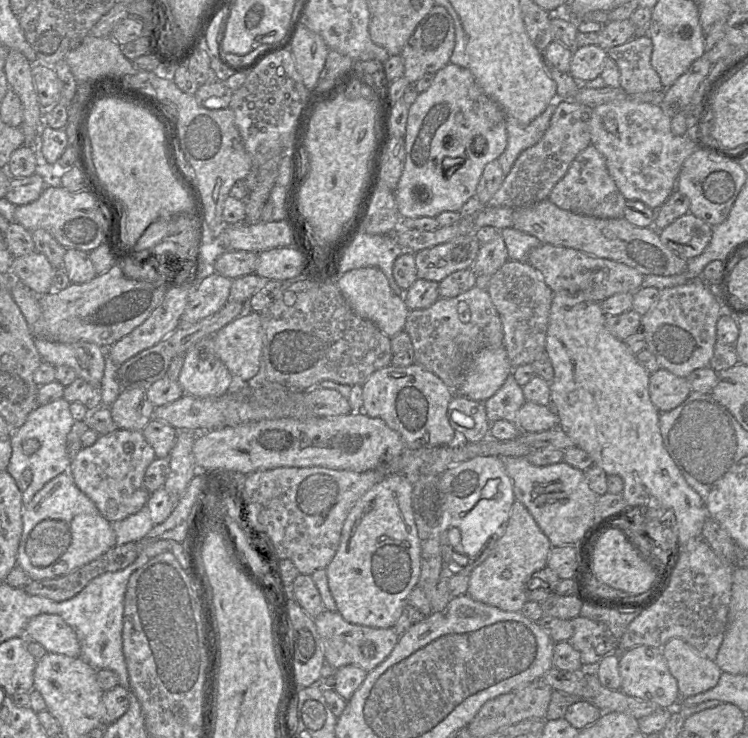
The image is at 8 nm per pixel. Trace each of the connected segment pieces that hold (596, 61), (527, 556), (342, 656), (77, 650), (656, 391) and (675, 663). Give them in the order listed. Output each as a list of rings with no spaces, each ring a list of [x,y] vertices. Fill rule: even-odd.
[[[598,45],[575,48],[569,74],[580,83],[593,80],[600,76],[607,55],[607,51]]]
[[[515,500],[507,527],[488,557],[469,574],[467,595],[473,600],[507,612],[519,612],[528,601],[525,584],[529,577],[543,569],[552,546],[526,507]]]
[[[324,610],[314,619],[324,651],[324,658],[333,668],[355,665],[370,672],[392,652],[399,640],[393,628],[371,628],[347,622],[338,611]]]
[[[39,614],[32,617],[26,624],[24,635],[41,644],[47,652],[63,654],[70,657],[81,657],[81,645],[73,628],[57,614]]]
[[[660,368],[649,378],[649,395],[660,412],[670,411],[683,403],[692,392],[686,377]]]
[[[671,638],[662,648],[671,675],[677,680],[681,697],[703,693],[716,686],[722,671],[682,639]]]

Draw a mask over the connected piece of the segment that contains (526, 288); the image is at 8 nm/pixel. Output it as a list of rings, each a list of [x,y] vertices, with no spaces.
[[[508,260],[490,276],[487,292],[499,315],[503,331],[503,346],[512,367],[533,363],[538,355],[545,352],[552,290],[529,263]]]

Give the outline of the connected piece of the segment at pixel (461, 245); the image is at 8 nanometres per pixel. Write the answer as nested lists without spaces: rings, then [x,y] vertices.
[[[466,234],[415,253],[417,278],[439,283],[453,272],[470,268],[480,246],[474,234]]]

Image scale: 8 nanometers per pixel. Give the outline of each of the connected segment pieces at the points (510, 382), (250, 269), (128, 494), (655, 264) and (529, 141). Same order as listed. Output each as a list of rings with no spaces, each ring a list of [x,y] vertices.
[[[512,372],[500,389],[484,402],[489,429],[498,420],[515,423],[516,414],[525,402],[522,387],[518,385]]]
[[[225,251],[213,256],[213,271],[230,279],[255,273],[258,253],[250,251]]]
[[[117,429],[110,434],[99,435],[92,446],[82,448],[71,461],[68,472],[102,516],[115,522],[137,513],[146,505],[151,494],[144,486],[144,475],[155,458],[155,452],[142,431]]]
[[[548,199],[514,209],[513,228],[530,234],[541,243],[563,246],[632,267],[645,275],[673,276],[687,269],[687,260],[666,247],[654,227],[640,228],[624,217],[596,218],[560,209]]]
[[[557,100],[552,102],[539,116],[526,126],[521,126],[513,119],[507,118],[507,146],[497,159],[504,177],[510,172],[518,156],[542,138],[549,127],[556,107]]]

